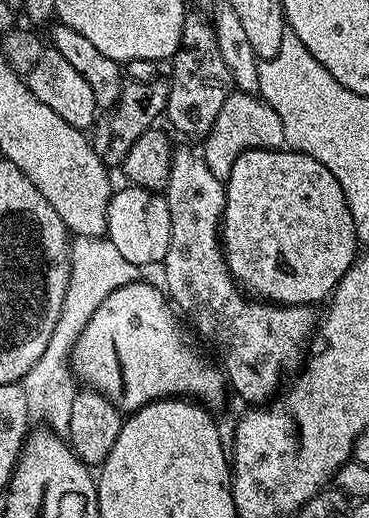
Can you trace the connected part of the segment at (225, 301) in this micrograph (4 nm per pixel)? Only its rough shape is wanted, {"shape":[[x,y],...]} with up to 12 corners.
{"shape":[[173,152],[162,285],[264,403],[318,329],[311,305],[249,299],[222,248],[224,187]]}

